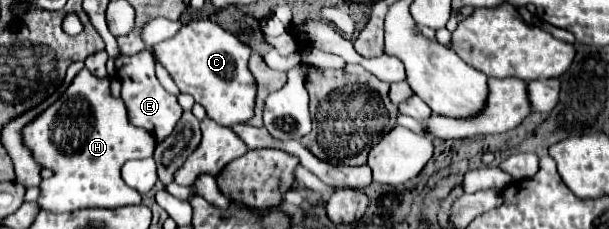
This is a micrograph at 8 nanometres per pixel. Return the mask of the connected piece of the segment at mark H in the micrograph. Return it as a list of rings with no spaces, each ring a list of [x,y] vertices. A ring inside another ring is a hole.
[[[86,68],[80,74],[76,74],[68,90],[46,112],[42,112],[32,124],[24,128],[24,142],[44,168],[52,168],[56,172],[54,178],[42,180],[40,184],[42,194],[38,198],[38,204],[42,206],[42,210],[74,212],[82,208],[120,208],[142,202],[140,192],[126,186],[126,182],[120,176],[120,170],[124,162],[132,158],[150,158],[154,154],[156,140],[142,128],[132,128],[128,124],[124,102],[110,94],[110,76],[96,78]]]

